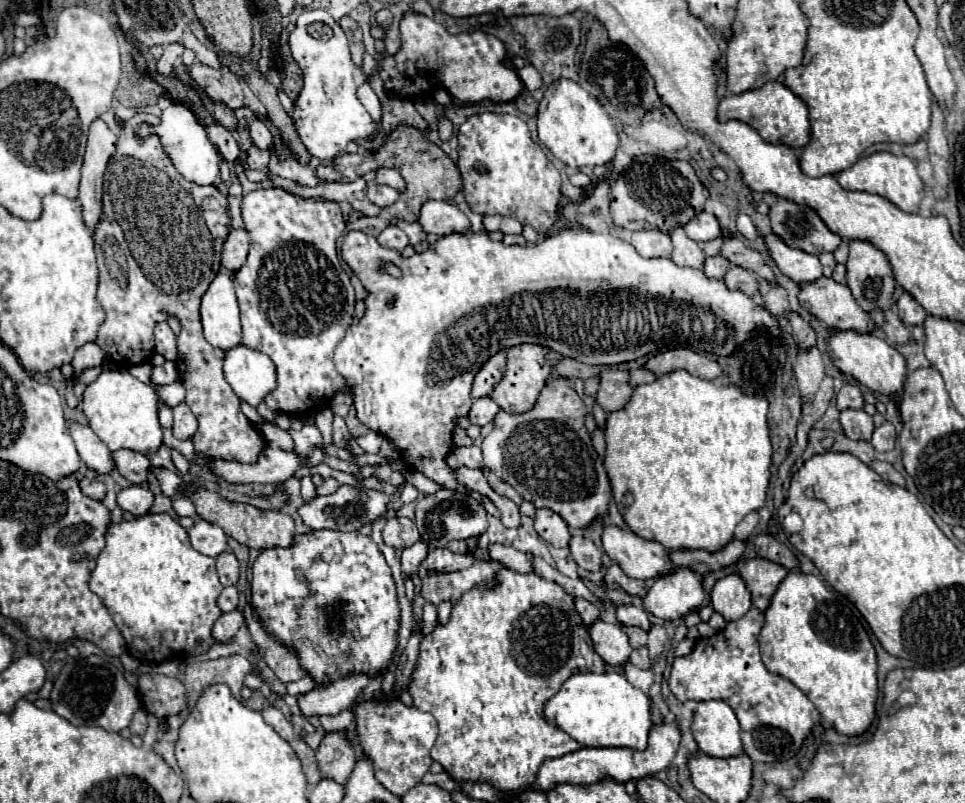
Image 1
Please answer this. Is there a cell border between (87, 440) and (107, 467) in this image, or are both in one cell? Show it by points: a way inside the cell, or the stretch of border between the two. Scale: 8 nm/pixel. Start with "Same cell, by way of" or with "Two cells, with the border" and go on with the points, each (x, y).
Same cell, by way of (90, 457)

